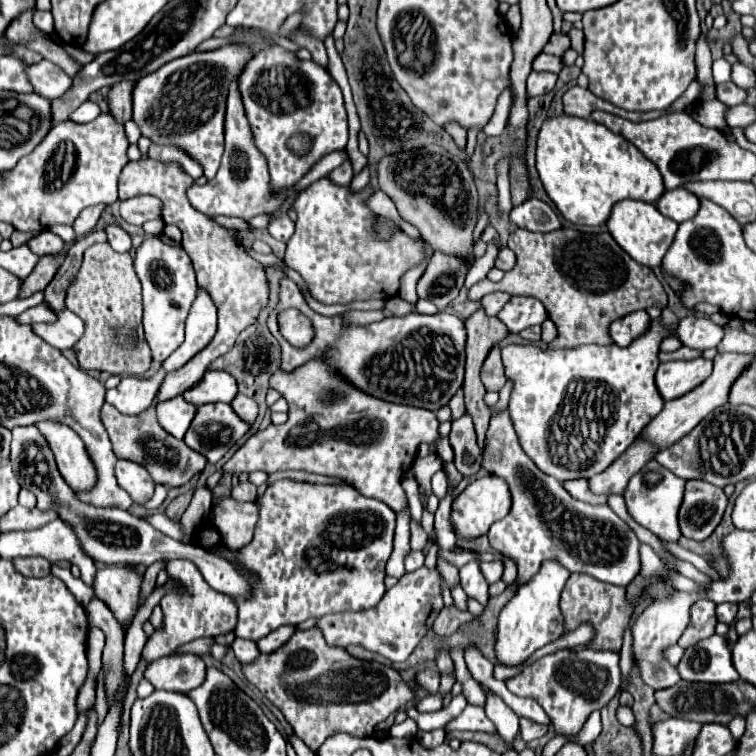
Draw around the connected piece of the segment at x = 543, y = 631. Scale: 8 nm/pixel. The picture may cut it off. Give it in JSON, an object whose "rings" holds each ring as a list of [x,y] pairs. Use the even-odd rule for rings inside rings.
{"rings":[[[547,562],[541,566],[537,576],[519,588],[519,592],[507,602],[497,620],[497,638],[495,638],[495,656],[501,666],[521,666],[529,656],[543,648],[545,644],[557,640],[563,634],[563,614],[559,610],[559,596],[567,582],[569,574],[561,564]]]}

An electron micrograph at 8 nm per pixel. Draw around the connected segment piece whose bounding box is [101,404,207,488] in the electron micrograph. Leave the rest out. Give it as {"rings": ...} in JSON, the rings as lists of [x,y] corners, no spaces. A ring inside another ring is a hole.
{"rings":[[[103,404],[101,422],[113,442],[115,456],[137,462],[143,468],[147,468],[147,472],[155,480],[155,484],[165,484],[167,488],[183,486],[193,476],[203,472],[203,468],[207,464],[207,460],[199,452],[191,450],[183,440],[177,440],[171,434],[163,432],[163,428],[159,428],[159,422],[155,420],[155,406],[143,410],[137,416],[127,416],[127,414],[121,414],[117,408]]]}

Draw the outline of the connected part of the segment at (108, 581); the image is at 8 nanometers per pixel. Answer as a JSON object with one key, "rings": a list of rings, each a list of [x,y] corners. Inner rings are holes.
{"rings":[[[109,566],[97,570],[95,596],[109,606],[121,626],[131,624],[141,600],[143,574],[131,566]]]}

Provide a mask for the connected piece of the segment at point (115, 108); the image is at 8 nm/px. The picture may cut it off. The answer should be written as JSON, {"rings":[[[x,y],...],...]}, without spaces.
{"rings":[[[125,80],[125,82],[113,84],[107,94],[109,112],[121,124],[125,124],[131,118],[131,88],[133,88],[133,82]]]}

